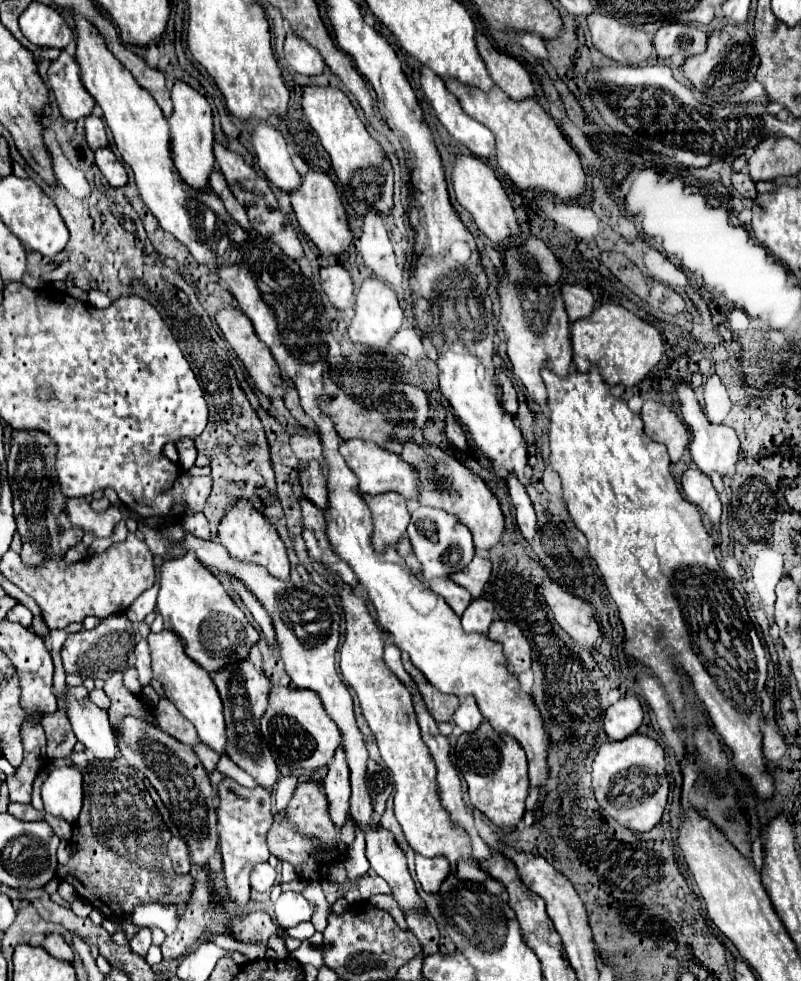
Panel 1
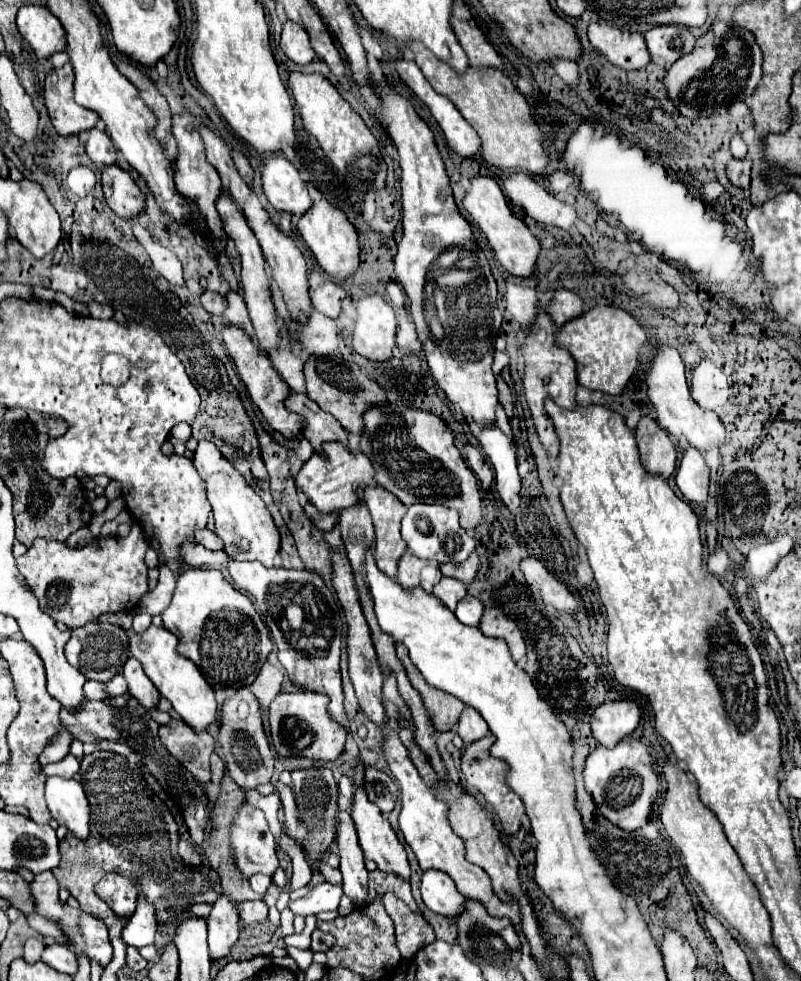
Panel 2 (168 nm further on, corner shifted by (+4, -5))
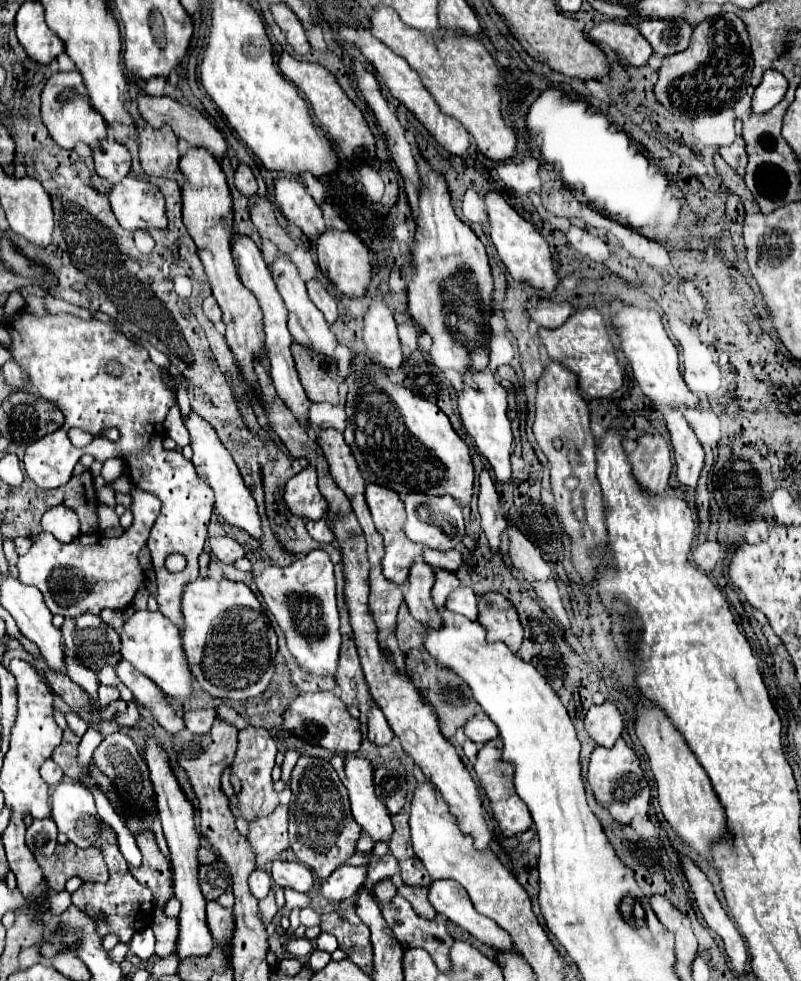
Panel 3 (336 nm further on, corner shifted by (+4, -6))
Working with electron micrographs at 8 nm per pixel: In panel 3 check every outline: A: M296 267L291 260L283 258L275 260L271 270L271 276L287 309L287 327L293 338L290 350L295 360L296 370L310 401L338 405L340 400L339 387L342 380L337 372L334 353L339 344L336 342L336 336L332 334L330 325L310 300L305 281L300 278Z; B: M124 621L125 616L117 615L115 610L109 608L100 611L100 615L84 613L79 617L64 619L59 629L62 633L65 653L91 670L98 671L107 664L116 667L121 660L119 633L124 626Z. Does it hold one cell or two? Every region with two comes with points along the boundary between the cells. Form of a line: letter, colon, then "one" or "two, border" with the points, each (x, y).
A: two, border (293, 342), (295, 341), (313, 352), (328, 355), (333, 359)
B: two, border (98, 617), (108, 624), (118, 633)

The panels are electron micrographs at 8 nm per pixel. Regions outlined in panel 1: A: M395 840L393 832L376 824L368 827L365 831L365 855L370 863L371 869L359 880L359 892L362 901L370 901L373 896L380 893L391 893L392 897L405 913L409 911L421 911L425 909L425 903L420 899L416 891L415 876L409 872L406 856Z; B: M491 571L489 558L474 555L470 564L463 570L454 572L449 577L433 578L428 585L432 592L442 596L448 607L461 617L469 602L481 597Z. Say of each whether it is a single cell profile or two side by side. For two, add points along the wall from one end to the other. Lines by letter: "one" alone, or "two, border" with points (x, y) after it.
A: two, border (370, 870), (374, 871), (389, 886), (391, 892)
B: two, border (448, 577), (461, 585), (472, 598)

